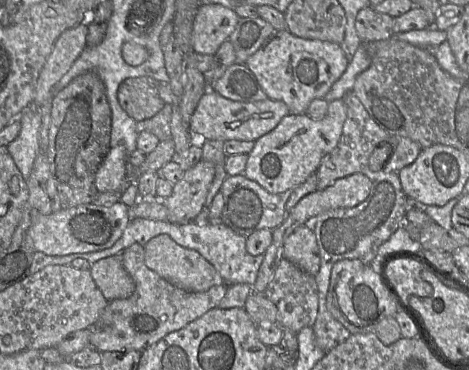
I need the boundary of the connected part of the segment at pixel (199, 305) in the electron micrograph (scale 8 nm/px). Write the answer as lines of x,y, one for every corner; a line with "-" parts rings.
138,243
131,245
123,251
122,264
135,282
136,287
133,294
126,299
109,301
97,322
93,326
86,328
91,329
90,347
100,353
127,352
132,350
142,352
169,333
184,328
209,310
218,307
228,289
226,283
213,286
204,292
190,292
174,286
146,266
144,262
144,246

